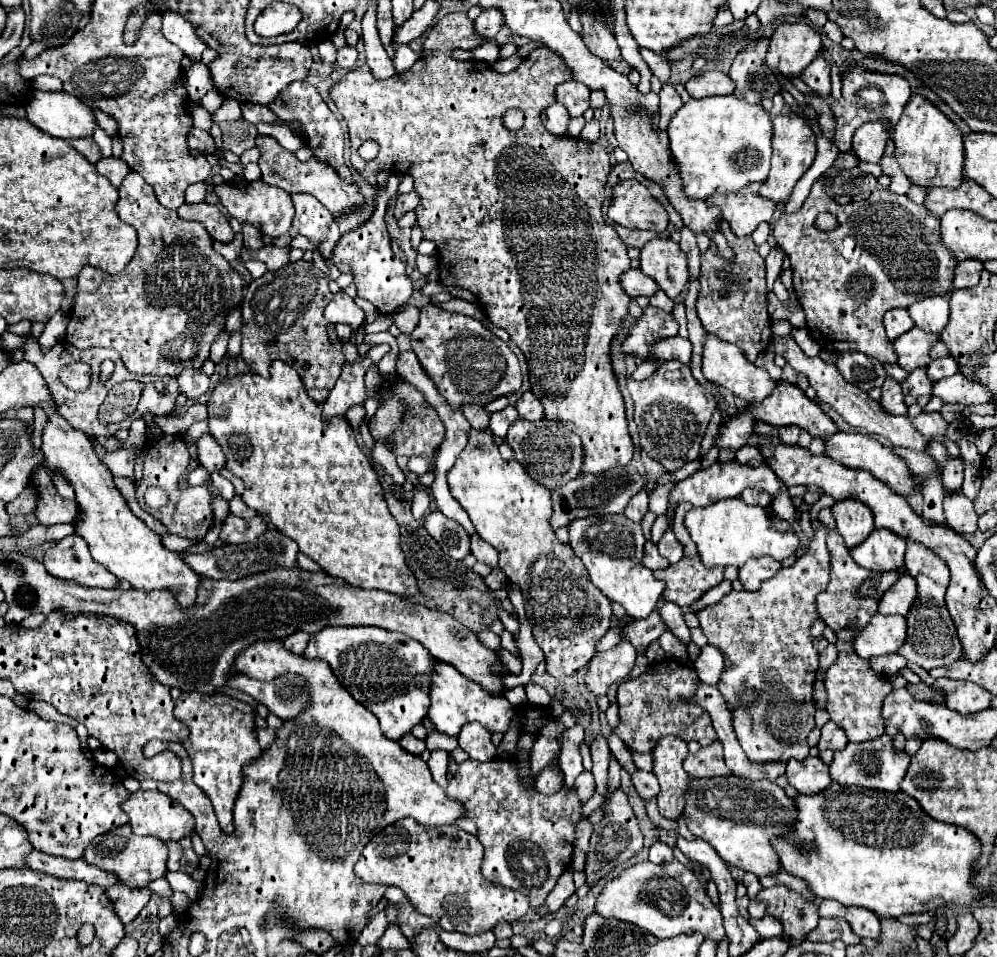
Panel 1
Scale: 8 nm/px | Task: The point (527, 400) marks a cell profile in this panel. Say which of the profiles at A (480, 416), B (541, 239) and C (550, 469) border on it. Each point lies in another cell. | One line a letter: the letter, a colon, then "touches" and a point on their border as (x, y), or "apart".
A: apart
B: touches (540, 400)
C: touches (531, 420)

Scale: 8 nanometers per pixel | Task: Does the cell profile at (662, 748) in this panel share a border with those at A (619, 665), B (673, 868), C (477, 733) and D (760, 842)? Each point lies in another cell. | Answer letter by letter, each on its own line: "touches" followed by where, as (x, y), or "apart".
A: apart
B: apart
C: apart
D: touches (686, 796)

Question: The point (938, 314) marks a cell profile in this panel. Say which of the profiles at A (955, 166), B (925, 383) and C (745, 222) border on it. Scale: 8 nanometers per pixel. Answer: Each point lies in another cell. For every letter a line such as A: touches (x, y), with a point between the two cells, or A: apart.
A: apart
B: apart
C: apart

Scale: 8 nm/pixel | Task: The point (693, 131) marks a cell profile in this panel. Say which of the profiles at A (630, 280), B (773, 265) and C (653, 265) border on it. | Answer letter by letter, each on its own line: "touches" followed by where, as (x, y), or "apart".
A: apart
B: apart
C: apart

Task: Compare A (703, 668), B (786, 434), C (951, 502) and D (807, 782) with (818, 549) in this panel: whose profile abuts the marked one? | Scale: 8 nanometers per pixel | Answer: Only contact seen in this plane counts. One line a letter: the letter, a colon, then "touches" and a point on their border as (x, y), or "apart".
A: touches (723, 660)
B: apart
C: apart
D: touches (798, 759)

